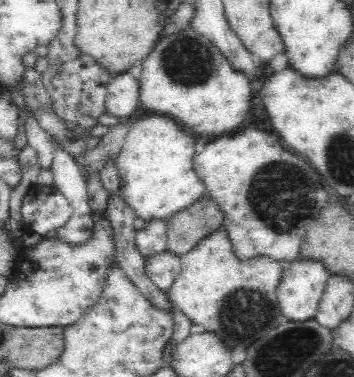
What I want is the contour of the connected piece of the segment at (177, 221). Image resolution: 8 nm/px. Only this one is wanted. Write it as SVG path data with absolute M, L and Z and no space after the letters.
M207 197L173 214L166 223L166 251L185 257L201 241L221 228L222 214Z

